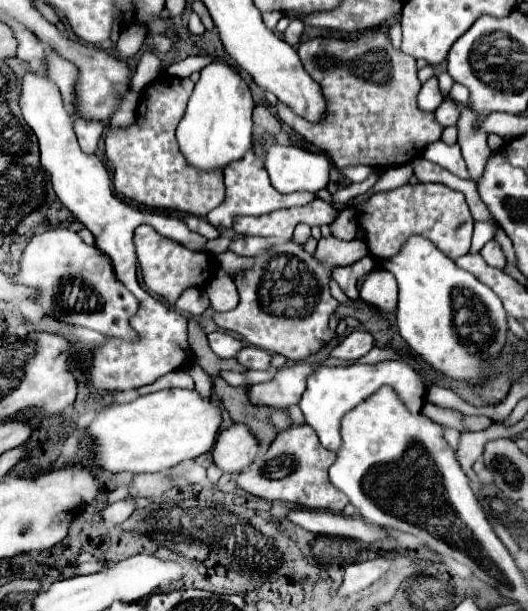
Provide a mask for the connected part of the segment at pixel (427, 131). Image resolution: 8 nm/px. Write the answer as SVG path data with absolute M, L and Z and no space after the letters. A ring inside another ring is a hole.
M362 33L362 39L312 39L300 45L300 61L304 69L322 87L328 99L328 117L322 123L308 123L304 119L280 117L296 133L314 143L320 151L328 153L338 169L350 165L404 165L422 155L424 145L434 143L442 135L442 127L436 123L434 113L424 113L416 105L420 81L416 77L416 59L394 51L390 39L382 33Z

